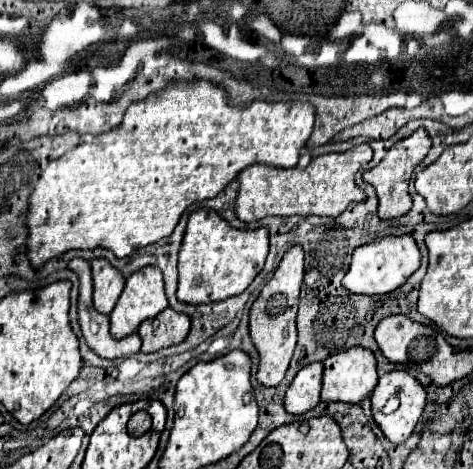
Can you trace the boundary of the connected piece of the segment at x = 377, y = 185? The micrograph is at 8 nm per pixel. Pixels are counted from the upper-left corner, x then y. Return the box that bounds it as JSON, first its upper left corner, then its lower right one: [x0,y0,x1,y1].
[362,128,432,220]

